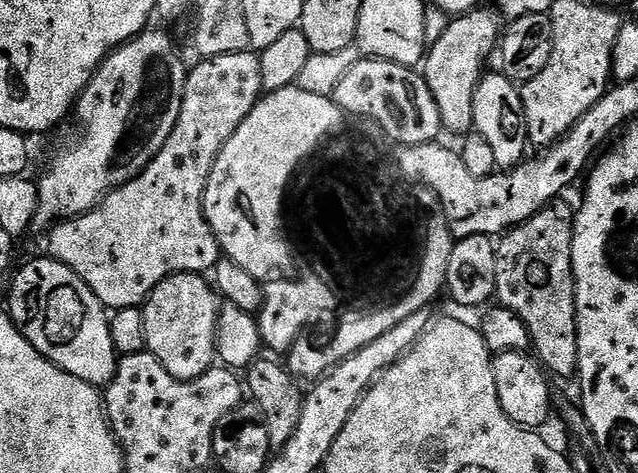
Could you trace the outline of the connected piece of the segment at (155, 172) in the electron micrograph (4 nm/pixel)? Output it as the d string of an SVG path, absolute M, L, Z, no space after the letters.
M252 49L226 53L213 59L200 59L197 64L188 72L182 113L178 113L178 121L166 145L152 158L150 165L146 165L146 169L128 183L115 187L92 210L73 215L47 232L51 258L82 277L94 297L98 297L105 309L113 312L140 307L149 293L171 275L211 272L222 258L220 242L204 216L206 181L210 177L210 169L214 169L214 161L218 161L218 153L226 141L230 141L238 125L246 121L250 109L254 109L264 91L262 65L259 54Z

